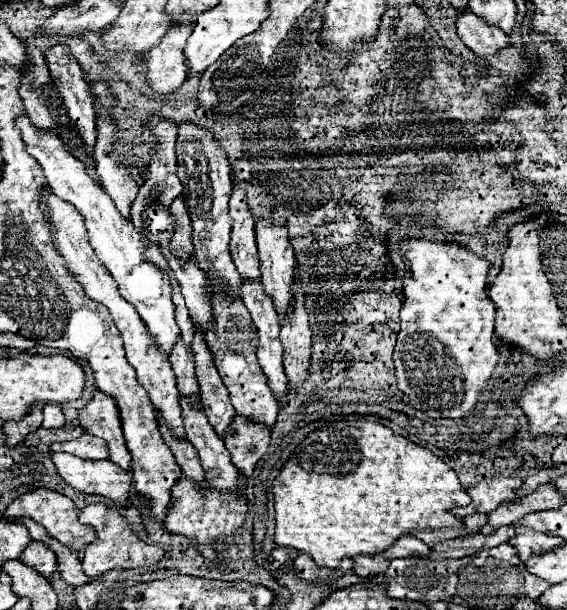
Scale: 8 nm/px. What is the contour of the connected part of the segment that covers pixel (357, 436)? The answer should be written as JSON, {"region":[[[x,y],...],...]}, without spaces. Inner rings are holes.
{"region":[[[351,420],[351,430],[315,430],[311,434],[307,434],[307,438],[295,448],[293,456],[289,458],[289,462],[283,466],[283,470],[279,472],[279,476],[275,478],[273,484],[273,494],[275,494],[275,542],[279,546],[289,546],[295,550],[301,550],[305,554],[309,554],[317,566],[327,566],[327,568],[339,568],[343,558],[355,558],[357,554],[381,554],[385,552],[391,544],[395,544],[403,534],[411,534],[413,530],[437,530],[437,528],[445,528],[445,526],[455,526],[455,528],[465,528],[463,520],[459,520],[457,516],[451,514],[451,508],[459,506],[459,504],[469,504],[471,498],[469,494],[463,490],[463,486],[459,484],[457,474],[439,458],[435,456],[431,450],[395,434],[391,428],[377,424],[377,422],[355,422]]]}

